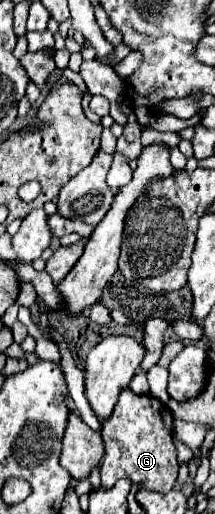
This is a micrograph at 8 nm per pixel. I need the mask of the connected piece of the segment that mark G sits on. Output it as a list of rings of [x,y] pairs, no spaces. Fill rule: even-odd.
[[[123,389],[109,419],[103,421],[105,455],[101,463],[101,485],[111,489],[119,479],[129,479],[141,489],[169,493],[177,479],[177,449],[173,441],[173,413],[171,409],[151,395],[135,395]]]

